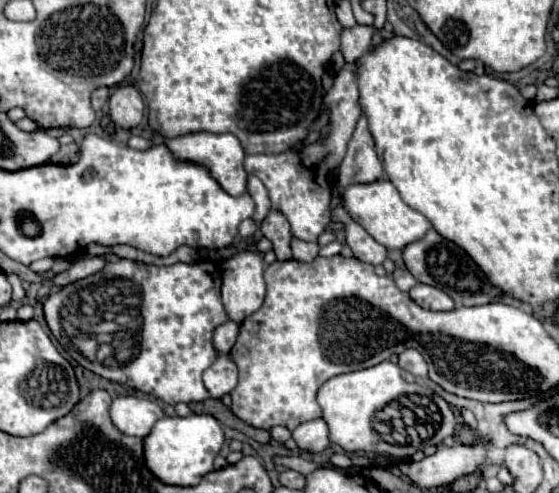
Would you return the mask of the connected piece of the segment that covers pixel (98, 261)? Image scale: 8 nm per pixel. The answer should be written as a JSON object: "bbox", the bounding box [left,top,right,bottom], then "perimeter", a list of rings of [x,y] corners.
{"bbox":[49,256,105,288],"perimeter":[[[83,256],[83,258],[75,260],[69,270],[63,270],[63,272],[59,272],[59,274],[53,274],[49,282],[51,282],[53,286],[63,288],[63,286],[67,286],[67,284],[71,284],[71,282],[83,280],[83,278],[99,272],[103,266],[105,266],[105,260],[103,260],[103,258],[99,258],[99,256]]]}

